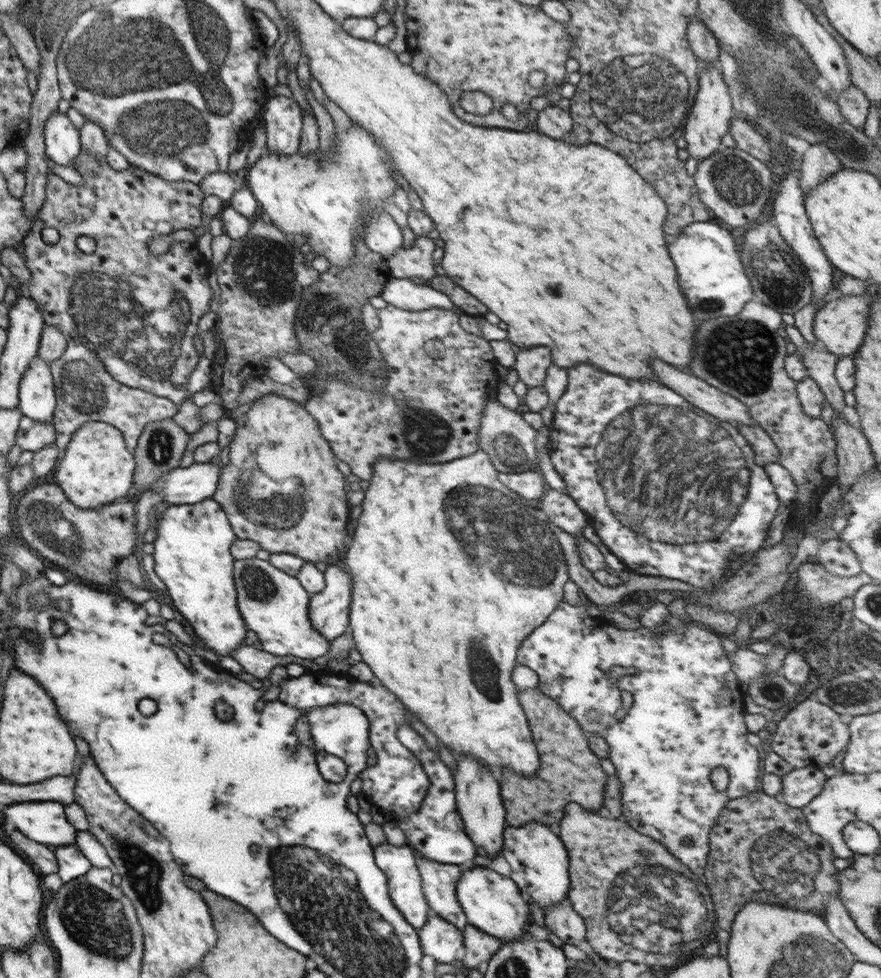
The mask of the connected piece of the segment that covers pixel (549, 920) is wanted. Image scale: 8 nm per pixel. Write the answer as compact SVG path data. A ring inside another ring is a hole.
M566 901L545 912L545 927L550 929L562 942L580 946L587 939L584 920L571 908Z

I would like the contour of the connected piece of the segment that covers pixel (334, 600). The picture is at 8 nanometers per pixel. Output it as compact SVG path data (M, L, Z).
M328 566L325 571L324 588L310 598L308 615L312 627L329 641L338 638L349 629L350 602L352 602L352 575L338 566Z

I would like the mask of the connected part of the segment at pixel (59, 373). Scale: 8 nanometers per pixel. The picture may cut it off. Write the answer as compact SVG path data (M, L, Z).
M69 339L66 350L50 362L57 395L57 408L53 417L57 442L55 446L63 454L74 434L90 423L105 423L120 429L128 442L129 448L137 448L141 435L147 425L163 418L172 418L178 411L178 405L172 400L144 392L142 389L130 388L114 380L102 364L101 357L78 339Z

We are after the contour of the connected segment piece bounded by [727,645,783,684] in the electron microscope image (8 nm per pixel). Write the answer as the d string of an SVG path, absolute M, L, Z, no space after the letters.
M748 645L738 648L733 654L727 656L732 661L733 671L737 679L746 684L760 678L766 672L779 672L783 664L780 659L774 660L767 655L752 651Z

